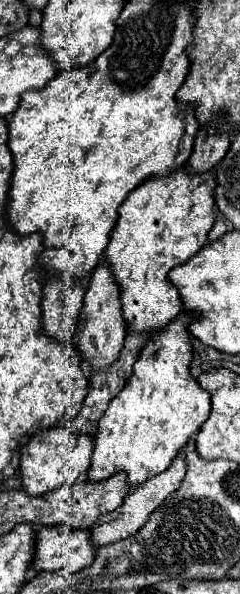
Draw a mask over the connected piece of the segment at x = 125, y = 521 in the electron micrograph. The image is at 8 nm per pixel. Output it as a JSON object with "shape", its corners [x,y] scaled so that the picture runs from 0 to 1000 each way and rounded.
{"shape":[[[742,763],[717,776],[717,783],[683,793],[683,796],[658,796],[625,806],[608,806],[608,813],[592,813],[583,820],[550,823],[533,830],[533,837],[517,840],[508,854],[492,854],[483,860],[467,864],[442,864],[425,870],[408,870],[408,877],[375,887],[383,894],[383,907],[400,918],[450,918],[450,914],[475,914],[475,911],[500,911],[500,907],[525,907],[542,901],[558,901],[625,870],[625,864],[642,857],[658,857],[658,850],[675,850],[675,843],[725,830],[725,823],[742,823],[742,816],[758,816],[758,803],[775,800],[775,769],[758,769],[758,763]]]}

